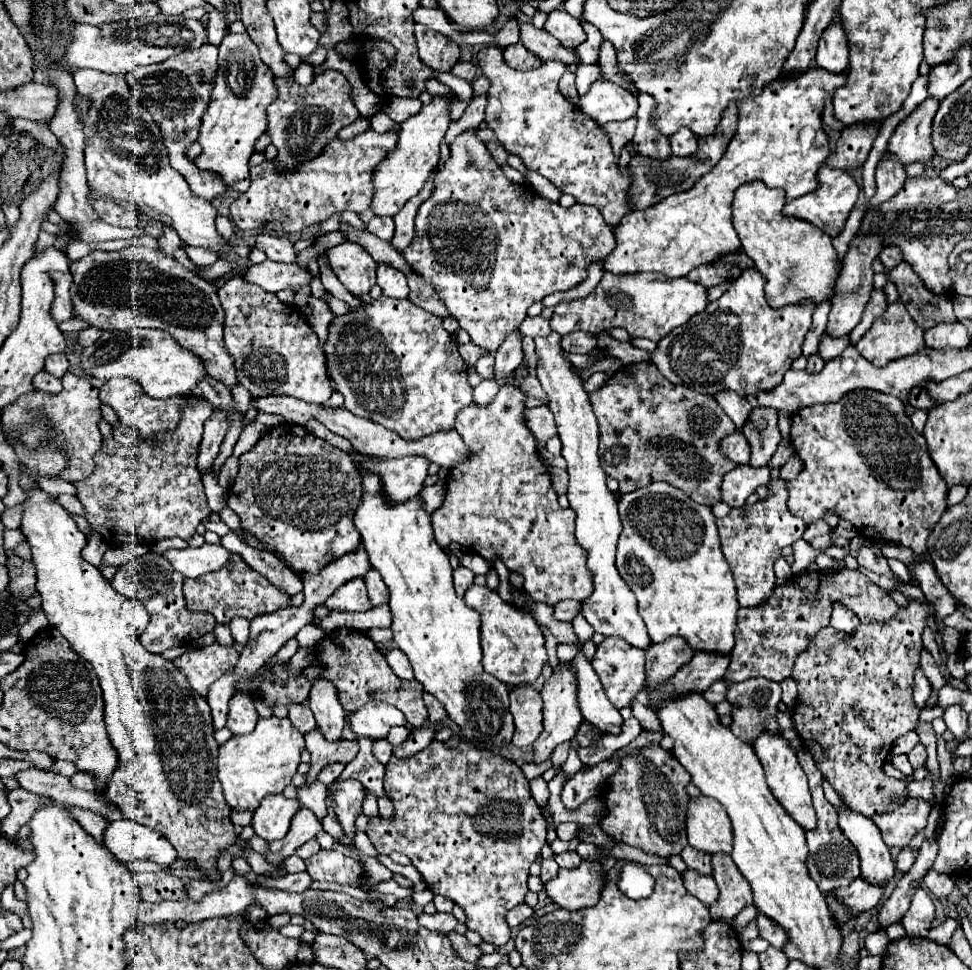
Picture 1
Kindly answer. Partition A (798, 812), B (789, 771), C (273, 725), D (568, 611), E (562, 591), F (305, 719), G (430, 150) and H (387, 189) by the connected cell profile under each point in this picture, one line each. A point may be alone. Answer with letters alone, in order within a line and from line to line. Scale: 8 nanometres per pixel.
A B
C
D
E
F
G H

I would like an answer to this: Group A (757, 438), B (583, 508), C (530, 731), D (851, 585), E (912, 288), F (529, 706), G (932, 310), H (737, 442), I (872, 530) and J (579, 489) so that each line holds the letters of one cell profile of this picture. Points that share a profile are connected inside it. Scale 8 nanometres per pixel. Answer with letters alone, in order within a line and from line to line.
A
B J
C F
D
E G
H
I

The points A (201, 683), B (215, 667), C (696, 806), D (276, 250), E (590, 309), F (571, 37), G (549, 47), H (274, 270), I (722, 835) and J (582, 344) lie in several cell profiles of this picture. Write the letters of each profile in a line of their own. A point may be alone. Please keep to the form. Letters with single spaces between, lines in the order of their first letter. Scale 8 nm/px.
A B
C I
D
E
F
G
H
J

